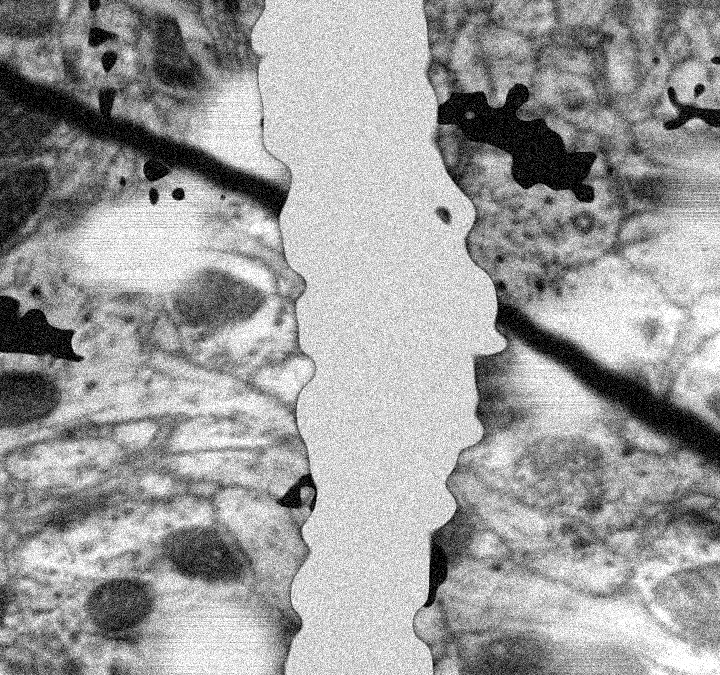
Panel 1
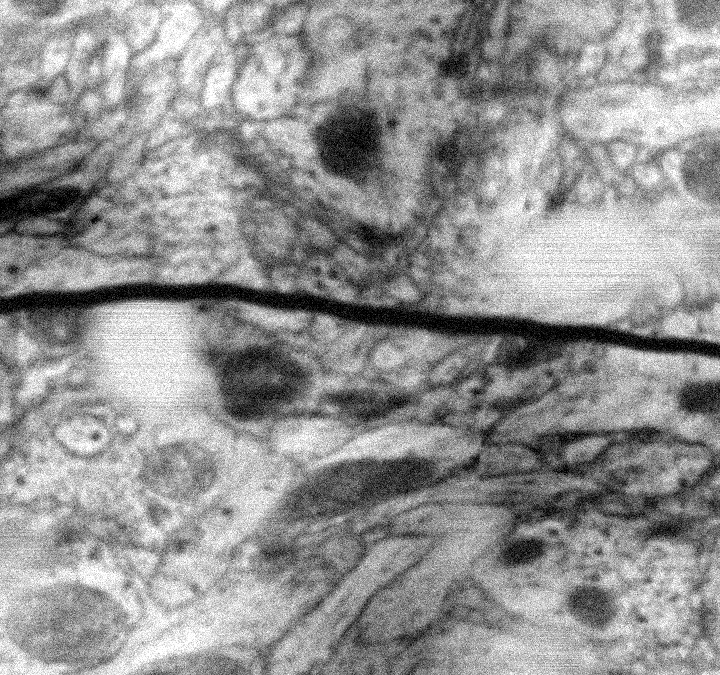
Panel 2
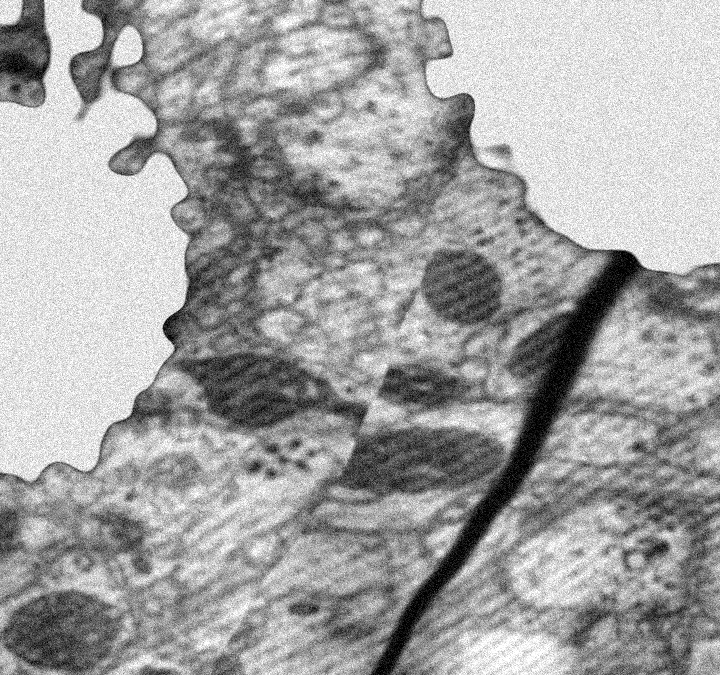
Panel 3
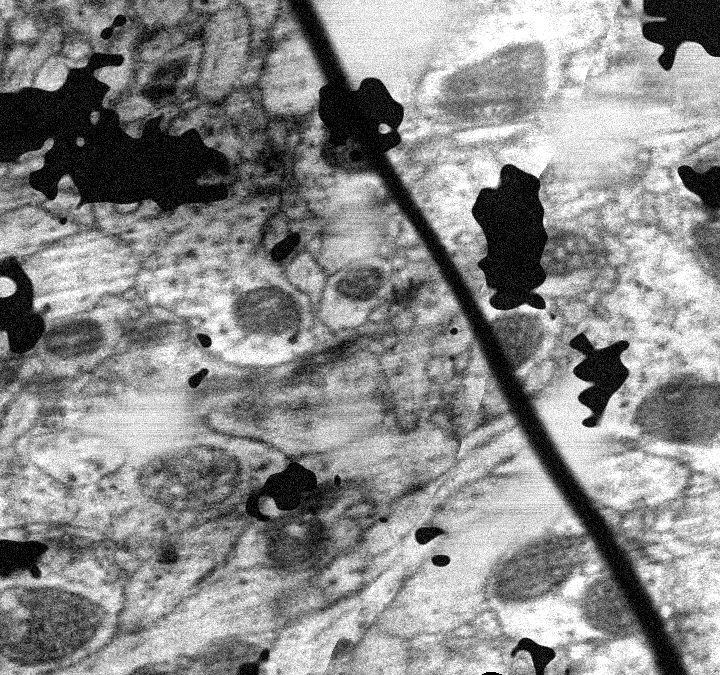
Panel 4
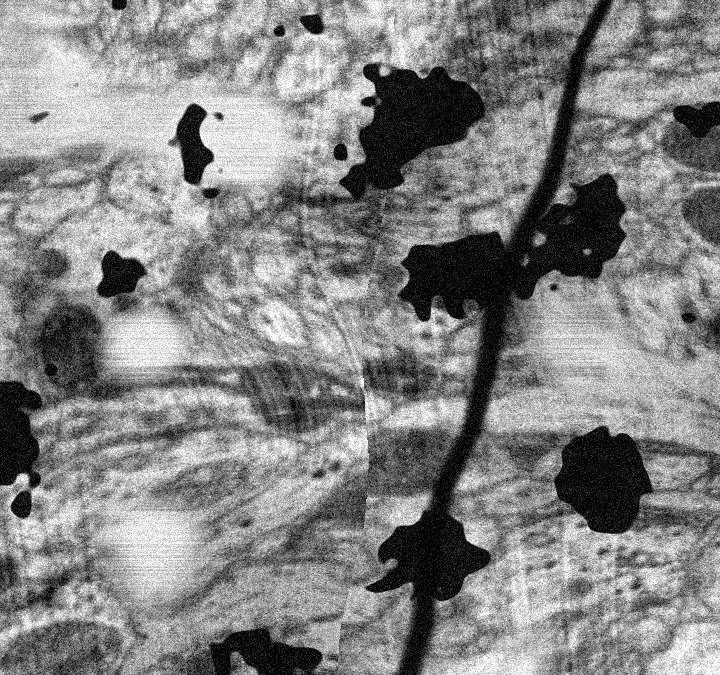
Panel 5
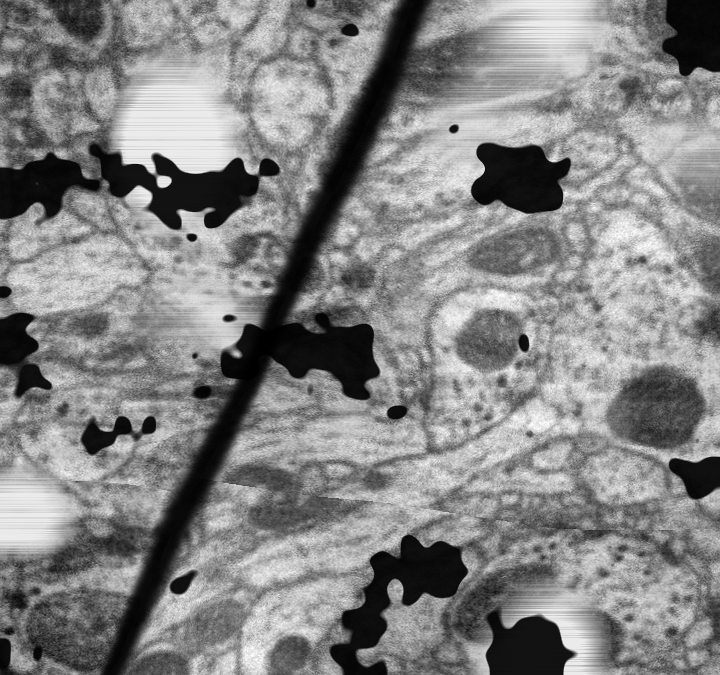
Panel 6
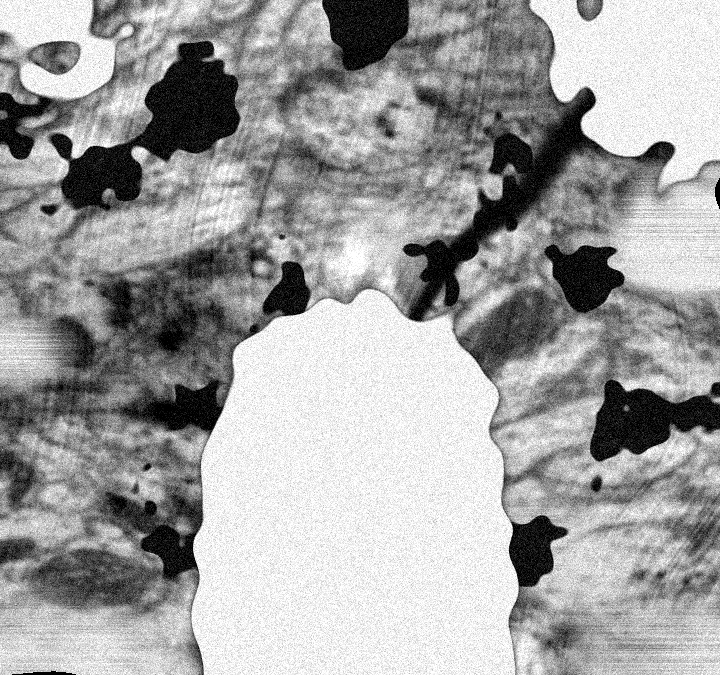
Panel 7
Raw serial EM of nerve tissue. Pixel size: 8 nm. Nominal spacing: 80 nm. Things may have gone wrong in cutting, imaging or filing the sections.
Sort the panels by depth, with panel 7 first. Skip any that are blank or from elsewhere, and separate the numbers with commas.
7, 3, 5, 2, 1, 4, 6

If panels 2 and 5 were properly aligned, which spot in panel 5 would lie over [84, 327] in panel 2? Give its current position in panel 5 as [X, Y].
[97, 356]

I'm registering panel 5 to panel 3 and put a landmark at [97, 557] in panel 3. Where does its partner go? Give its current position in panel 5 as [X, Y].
[99, 582]

